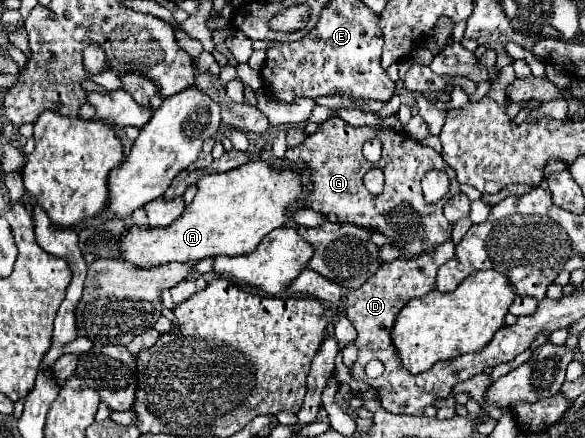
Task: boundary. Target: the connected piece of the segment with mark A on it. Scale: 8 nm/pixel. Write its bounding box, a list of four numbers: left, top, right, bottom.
[121,158,303,268]

